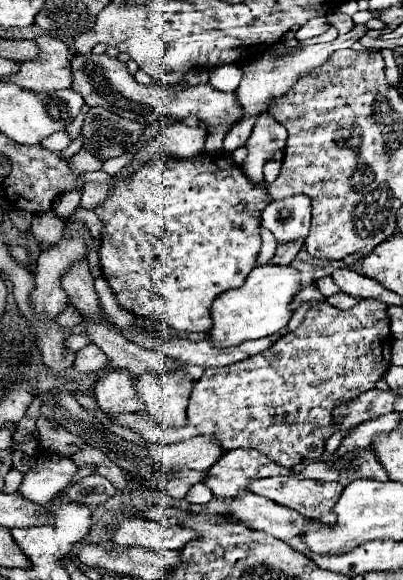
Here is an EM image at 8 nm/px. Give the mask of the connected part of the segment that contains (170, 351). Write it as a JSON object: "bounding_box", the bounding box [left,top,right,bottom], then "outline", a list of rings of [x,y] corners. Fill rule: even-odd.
{"bounding_box":[122,329,288,367],"outline":[[[282,329],[270,337],[262,337],[258,341],[246,341],[246,345],[236,345],[230,349],[212,349],[210,341],[190,341],[190,339],[160,341],[160,339],[152,339],[146,333],[122,331],[122,335],[126,335],[126,339],[140,343],[142,347],[156,349],[168,357],[174,357],[174,359],[180,359],[180,361],[186,361],[192,365],[202,365],[202,367],[222,367],[222,365],[232,365],[232,363],[244,361],[252,355],[266,351],[270,345],[274,345],[286,333],[288,333],[288,329]]]}

